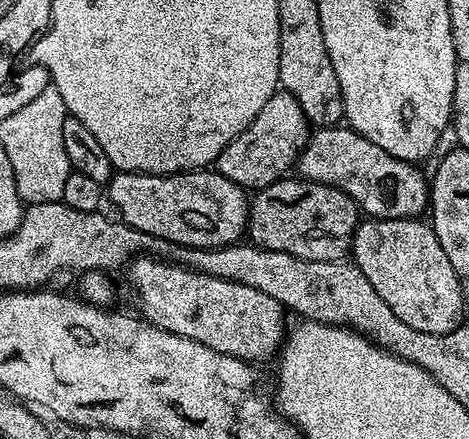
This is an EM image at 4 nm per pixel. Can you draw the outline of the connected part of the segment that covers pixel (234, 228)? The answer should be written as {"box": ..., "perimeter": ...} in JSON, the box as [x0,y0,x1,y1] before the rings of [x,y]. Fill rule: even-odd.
{"box":[106,170,250,248],"perimeter":[[[215,170],[176,172],[172,176],[116,172],[106,185],[106,196],[124,223],[188,248],[221,248],[237,243],[248,226],[250,200],[245,189]]]}

